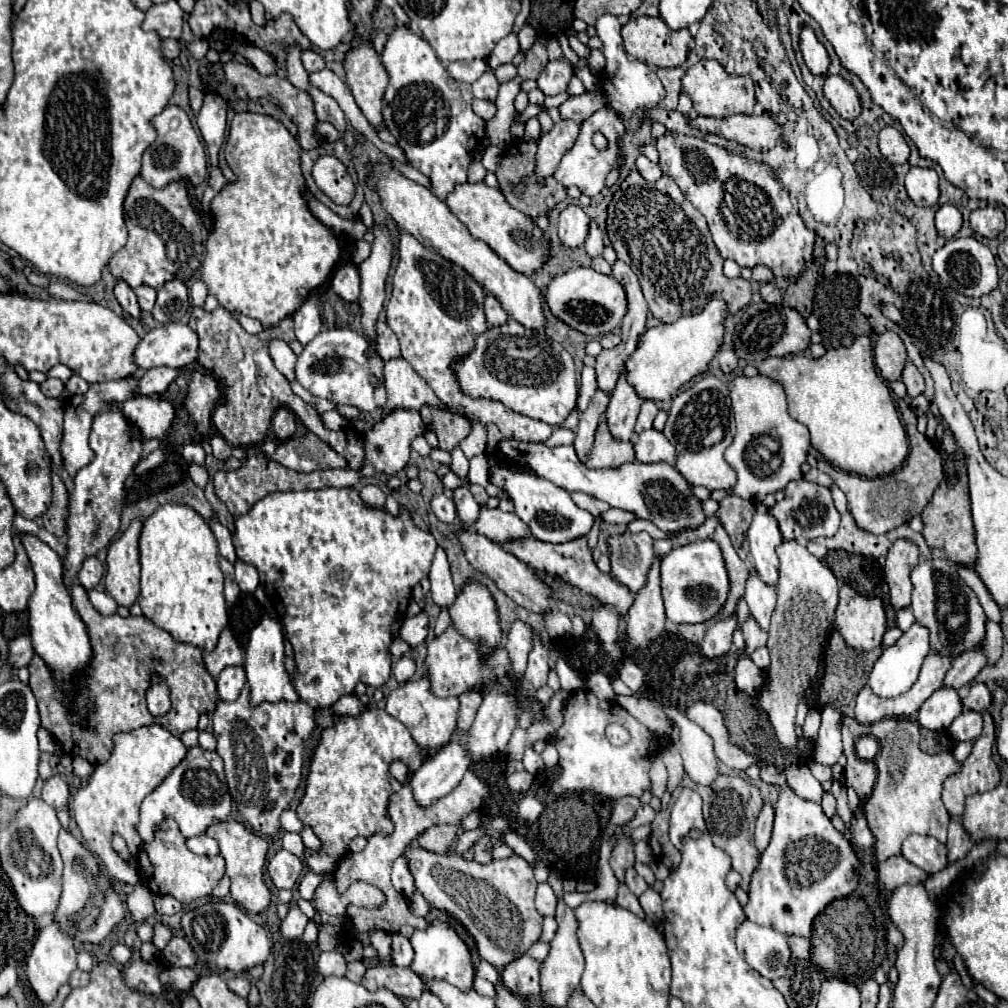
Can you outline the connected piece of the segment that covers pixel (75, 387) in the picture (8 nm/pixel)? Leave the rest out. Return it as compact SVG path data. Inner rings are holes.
M73 374L73 376L71 376L71 380L67 382L67 390L69 390L69 392L73 392L73 394L85 394L85 392L87 392L87 388L89 388L89 384L87 384L87 382L83 382L83 378L79 378L77 374Z

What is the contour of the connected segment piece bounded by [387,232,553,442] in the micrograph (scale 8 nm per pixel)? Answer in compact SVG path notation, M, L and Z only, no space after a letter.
M407 232L399 234L397 248L399 264L393 274L393 292L387 304L387 324L401 342L403 358L431 386L431 390L447 406L447 410L461 412L481 424L493 422L499 426L505 438L523 442L545 442L553 432L551 426L515 414L511 408L503 406L497 400L467 396L455 376L453 364L471 354L471 350L475 348L475 338L489 328L483 312L483 286L475 282L471 274L465 272L461 266L425 248Z

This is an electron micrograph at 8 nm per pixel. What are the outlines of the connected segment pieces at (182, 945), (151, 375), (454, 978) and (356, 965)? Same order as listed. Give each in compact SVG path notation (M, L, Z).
M173 936L161 954L169 966L195 966L195 952L191 950L189 942L181 936Z
M151 368L147 370L139 380L137 380L137 396L141 398L149 398L155 394L163 394L167 390L167 386L177 378L177 370L171 368Z
M433 922L425 930L415 930L413 936L411 936L411 946L415 950L411 970L419 978L423 978L423 980L437 978L437 980L445 980L445 982L457 986L463 992L471 990L473 978L475 978L475 968L473 968L473 962L471 962L471 954L467 950L465 942L457 936L457 932L453 928L449 928L445 922Z
M357 960L357 962L349 962L349 964L347 964L347 972L345 972L345 976L347 976L349 980L353 980L353 982L361 982L365 970L367 970L367 968L365 968L365 964L363 964L361 960Z

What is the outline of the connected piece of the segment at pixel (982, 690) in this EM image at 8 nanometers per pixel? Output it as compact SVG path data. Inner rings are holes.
M973 682L969 688L969 694L963 698L963 706L973 712L985 712L991 704L991 694L985 684Z

